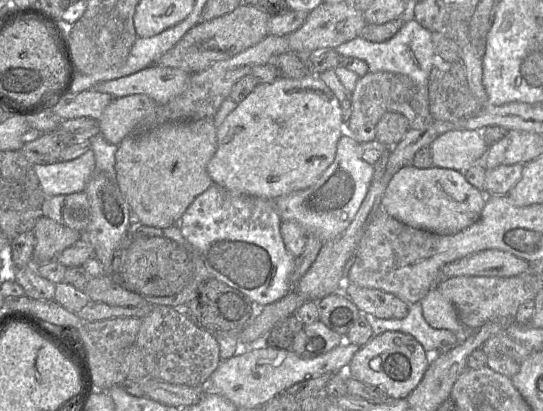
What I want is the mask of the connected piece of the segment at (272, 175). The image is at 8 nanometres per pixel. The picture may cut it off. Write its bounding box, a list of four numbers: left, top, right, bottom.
[207,72,345,201]

